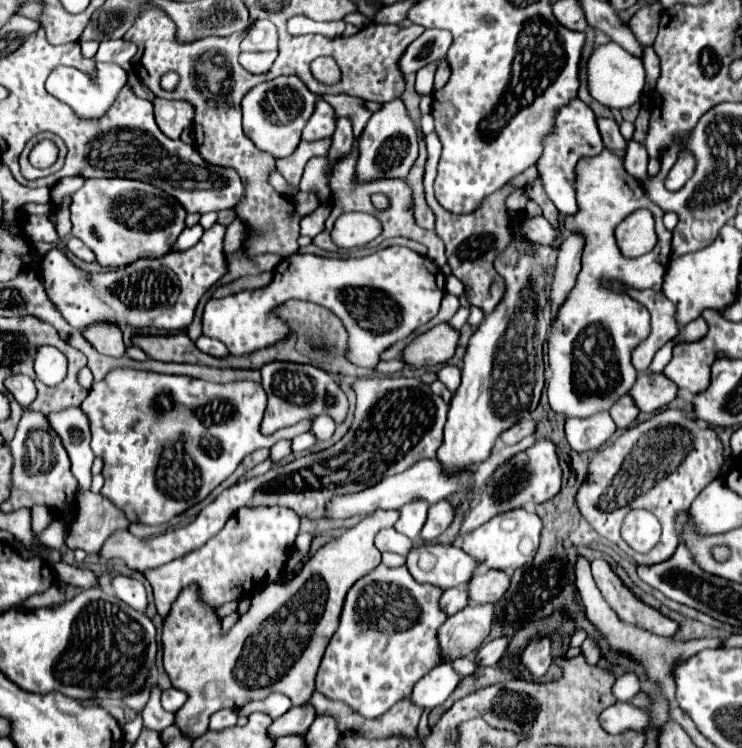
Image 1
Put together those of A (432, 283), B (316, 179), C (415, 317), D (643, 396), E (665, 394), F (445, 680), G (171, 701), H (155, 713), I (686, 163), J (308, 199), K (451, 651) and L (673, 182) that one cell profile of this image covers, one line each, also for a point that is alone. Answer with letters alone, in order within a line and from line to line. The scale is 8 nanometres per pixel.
A C
B
D E
F
G
H
I L
J
K

